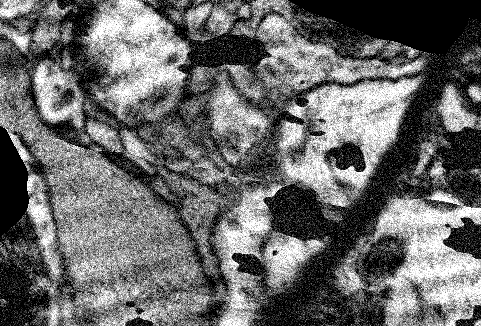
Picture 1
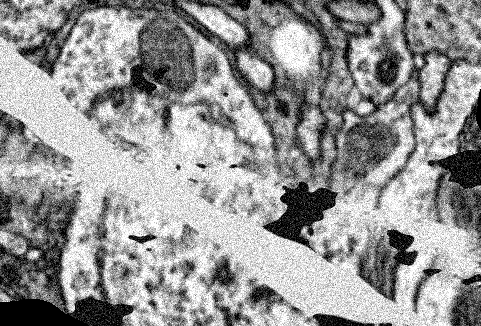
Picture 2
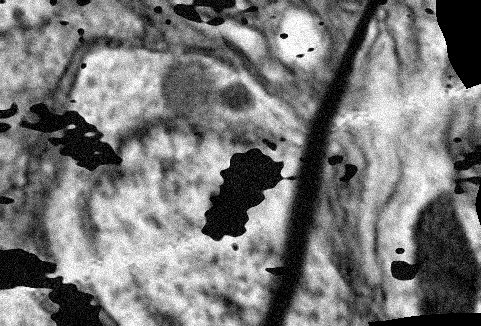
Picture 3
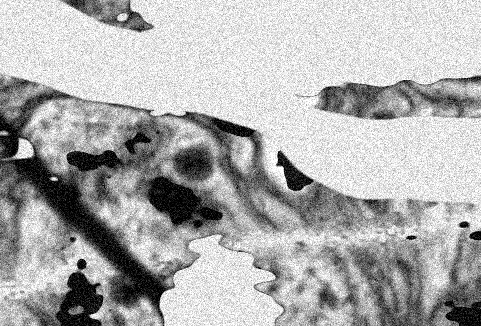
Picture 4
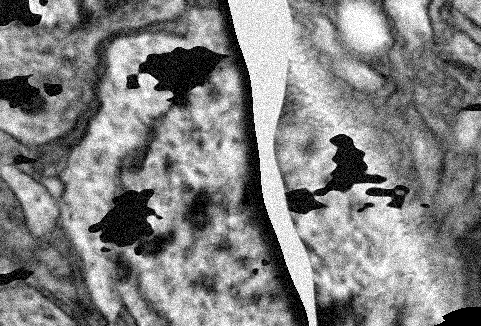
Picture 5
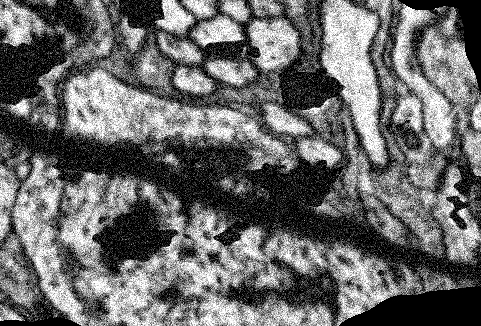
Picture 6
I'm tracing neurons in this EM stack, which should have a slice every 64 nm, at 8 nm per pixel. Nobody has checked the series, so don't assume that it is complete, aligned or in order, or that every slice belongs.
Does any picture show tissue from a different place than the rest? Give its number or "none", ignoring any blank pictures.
1

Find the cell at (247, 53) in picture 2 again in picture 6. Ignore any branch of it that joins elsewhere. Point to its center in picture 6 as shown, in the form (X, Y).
(313, 150)

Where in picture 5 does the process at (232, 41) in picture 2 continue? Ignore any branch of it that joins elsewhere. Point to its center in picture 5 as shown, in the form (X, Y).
(324, 34)

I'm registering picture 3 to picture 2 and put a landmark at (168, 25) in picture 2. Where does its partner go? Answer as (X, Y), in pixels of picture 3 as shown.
(196, 65)

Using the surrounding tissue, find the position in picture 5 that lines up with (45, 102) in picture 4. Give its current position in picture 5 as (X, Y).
(117, 43)

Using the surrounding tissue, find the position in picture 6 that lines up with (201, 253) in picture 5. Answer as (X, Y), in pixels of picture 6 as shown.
(162, 265)

